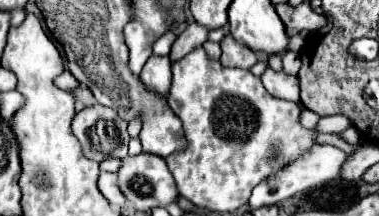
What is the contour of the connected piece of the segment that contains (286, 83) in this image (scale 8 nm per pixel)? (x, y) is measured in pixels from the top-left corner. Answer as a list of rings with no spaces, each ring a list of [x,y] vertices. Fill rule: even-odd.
[[[259,54],[257,58],[267,64],[267,70],[265,70],[263,76],[261,76],[263,86],[267,86],[267,90],[269,90],[273,96],[277,96],[277,98],[299,102],[300,87],[297,76],[285,74],[285,72],[275,72],[275,70],[269,66],[265,54]]]

